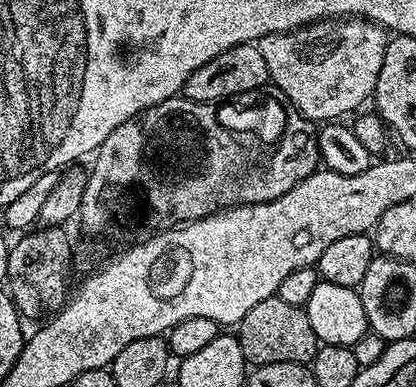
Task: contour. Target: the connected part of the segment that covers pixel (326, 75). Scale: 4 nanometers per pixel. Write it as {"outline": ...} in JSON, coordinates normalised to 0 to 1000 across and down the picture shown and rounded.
{"outline":[[[791,47],[704,83],[632,93],[620,121],[639,160],[647,209],[663,214],[675,240],[663,238],[695,271],[702,266],[700,276],[733,313],[808,315],[834,289],[853,292],[868,276],[863,269],[901,240],[935,101],[935,85],[894,52]]]}

